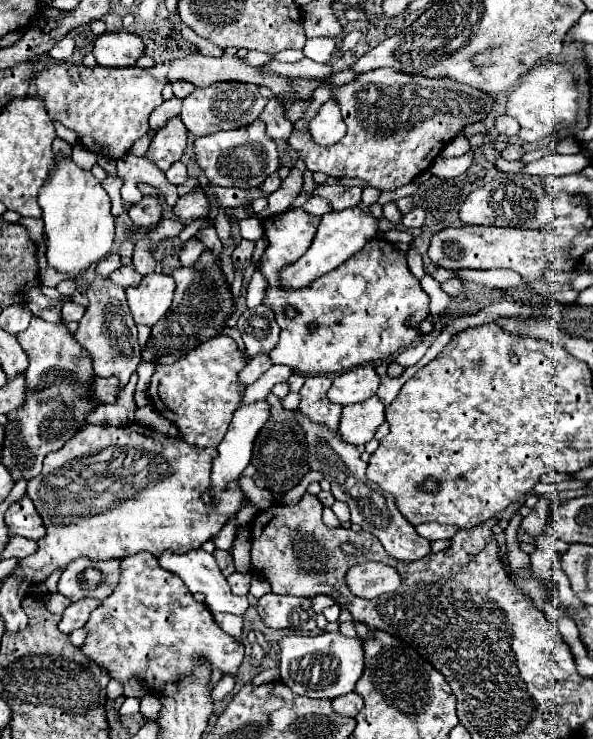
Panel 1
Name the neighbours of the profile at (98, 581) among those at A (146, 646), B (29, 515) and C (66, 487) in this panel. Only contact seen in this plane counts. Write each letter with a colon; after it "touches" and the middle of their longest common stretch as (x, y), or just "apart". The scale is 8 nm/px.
A: touches (117, 581)
B: apart
C: touches (90, 559)

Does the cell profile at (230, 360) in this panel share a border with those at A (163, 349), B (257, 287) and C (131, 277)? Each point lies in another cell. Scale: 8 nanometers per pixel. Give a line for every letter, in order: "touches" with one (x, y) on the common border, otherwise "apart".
A: touches (186, 352)
B: apart
C: apart

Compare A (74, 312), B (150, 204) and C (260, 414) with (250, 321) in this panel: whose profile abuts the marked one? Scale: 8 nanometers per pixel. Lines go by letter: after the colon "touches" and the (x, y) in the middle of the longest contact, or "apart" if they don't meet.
A: apart
B: apart
C: apart

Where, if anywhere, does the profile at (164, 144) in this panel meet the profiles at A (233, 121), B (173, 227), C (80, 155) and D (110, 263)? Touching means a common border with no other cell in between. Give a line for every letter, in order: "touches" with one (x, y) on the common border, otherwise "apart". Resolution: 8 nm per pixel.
A: touches (183, 124)
B: apart
C: apart
D: apart

